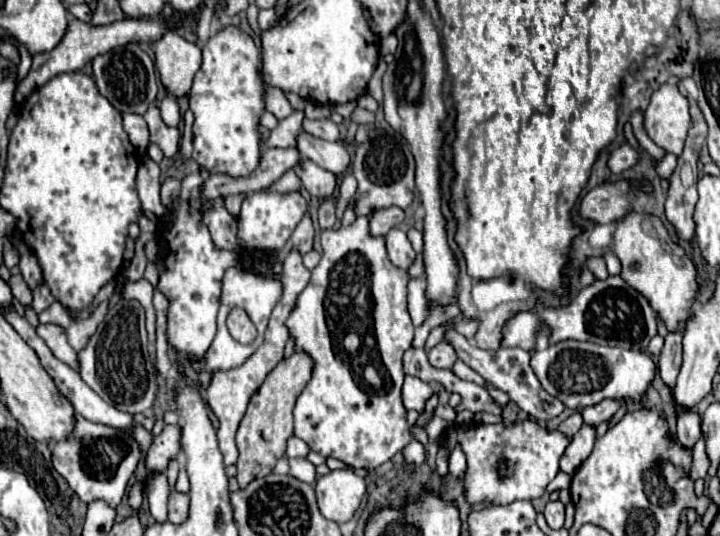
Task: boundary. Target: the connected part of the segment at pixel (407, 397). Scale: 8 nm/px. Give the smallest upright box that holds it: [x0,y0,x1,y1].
[403,376,433,414]

